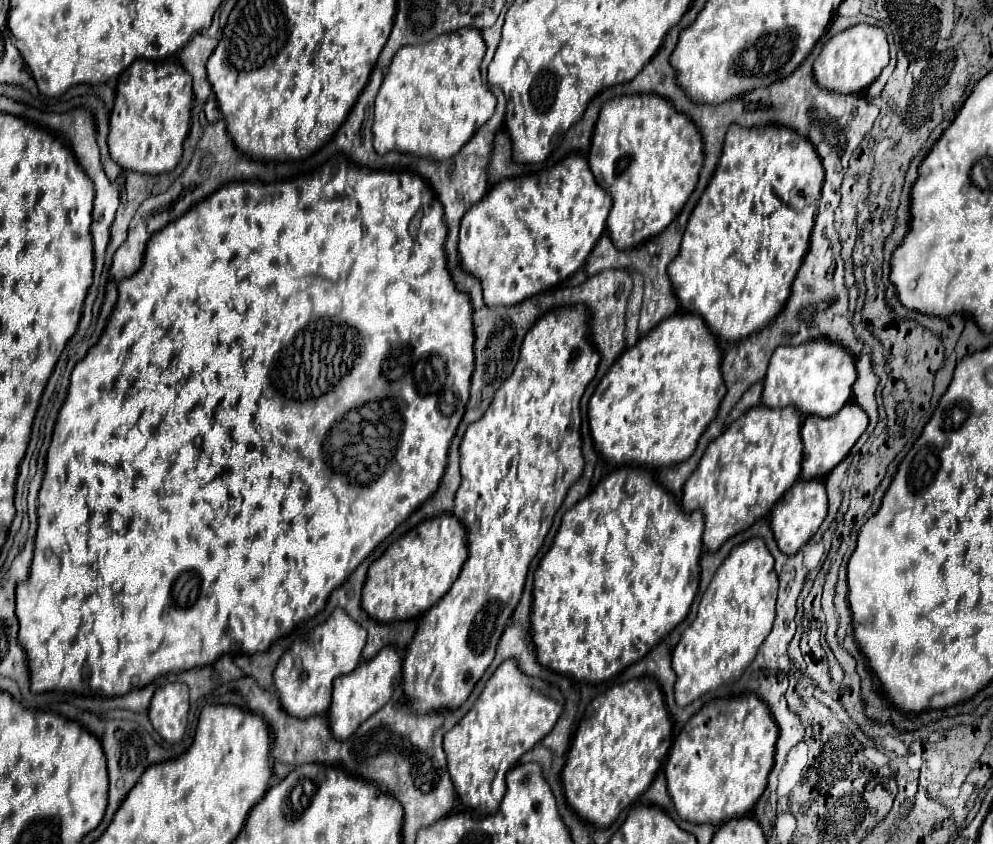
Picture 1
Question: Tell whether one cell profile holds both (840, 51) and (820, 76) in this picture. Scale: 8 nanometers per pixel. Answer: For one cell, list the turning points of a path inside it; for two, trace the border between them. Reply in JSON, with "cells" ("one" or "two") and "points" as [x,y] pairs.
{"cells":"one","points":[[836,64]]}

